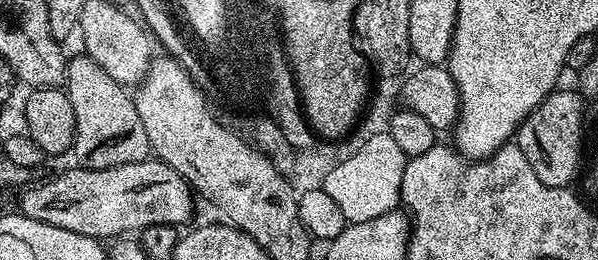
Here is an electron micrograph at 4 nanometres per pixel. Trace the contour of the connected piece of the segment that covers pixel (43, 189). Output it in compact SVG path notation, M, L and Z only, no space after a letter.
M158 158L105 170L72 166L68 172L40 184L32 183L18 194L18 211L22 215L49 226L61 226L61 230L73 230L73 234L92 236L100 242L106 241L106 236L123 238L158 224L180 226L195 208L191 201L193 189L187 179Z

